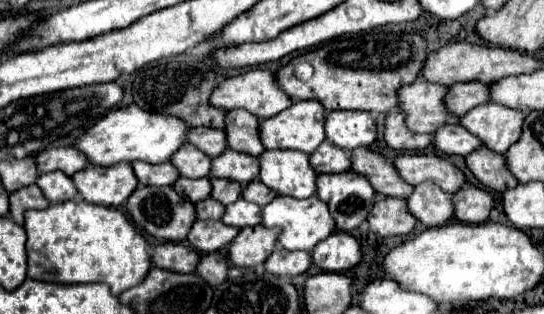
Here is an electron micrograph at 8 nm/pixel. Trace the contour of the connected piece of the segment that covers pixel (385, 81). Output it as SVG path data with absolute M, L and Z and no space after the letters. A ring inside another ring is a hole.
M364 32L362 36L346 36L342 40L330 40L324 46L310 50L286 66L278 70L278 82L284 88L284 92L290 98L300 98L300 100L320 100L326 110L366 110L366 112L376 112L376 114L386 114L394 108L398 108L398 88L402 84L412 84L426 62L428 56L428 42L418 34L418 32ZM300 62L310 62L314 66L314 76L308 82L302 82L294 76L294 66Z

